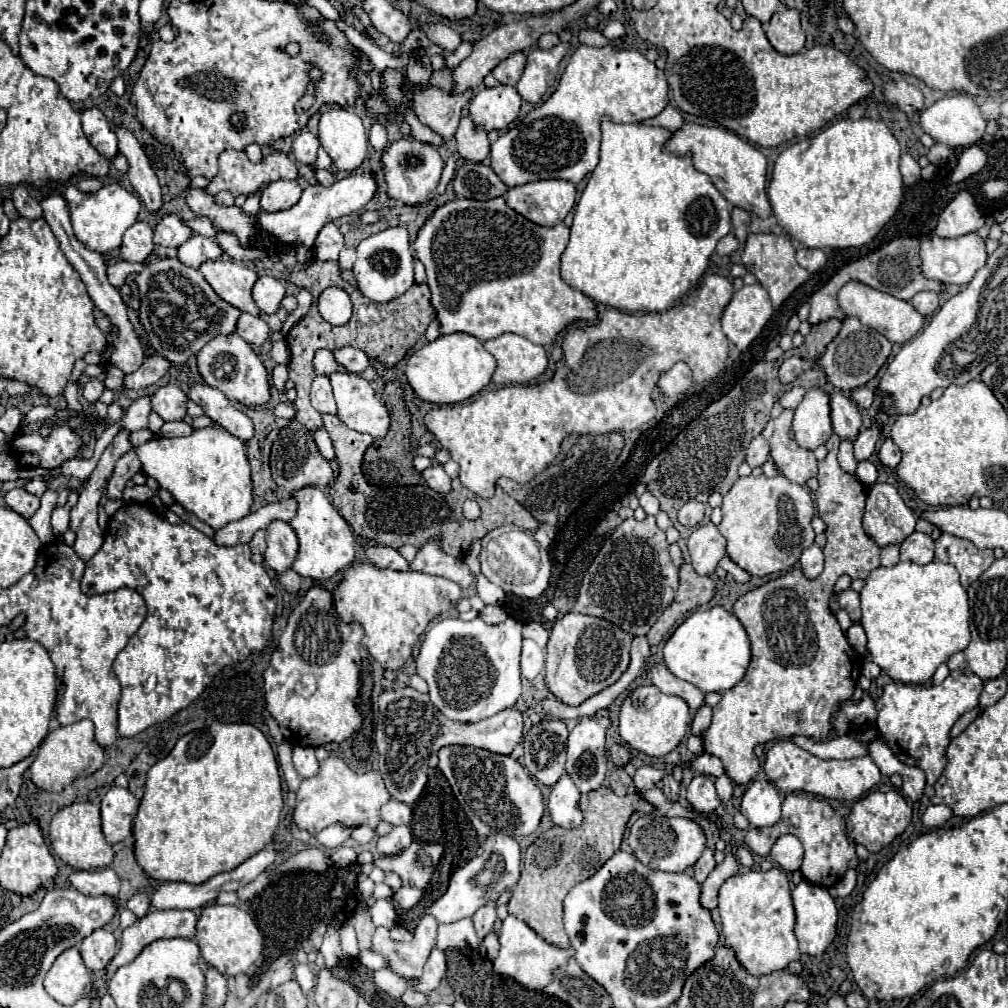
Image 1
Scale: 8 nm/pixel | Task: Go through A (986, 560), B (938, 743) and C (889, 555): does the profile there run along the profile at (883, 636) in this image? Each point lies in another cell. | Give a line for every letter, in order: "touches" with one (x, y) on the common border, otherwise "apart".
A: touches (955, 568)
B: touches (910, 683)
C: touches (889, 566)

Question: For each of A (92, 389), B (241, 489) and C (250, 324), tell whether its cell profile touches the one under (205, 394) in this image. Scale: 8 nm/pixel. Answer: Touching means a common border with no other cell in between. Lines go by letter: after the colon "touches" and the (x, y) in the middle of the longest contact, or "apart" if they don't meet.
A: apart
B: touches (229, 432)
C: apart

